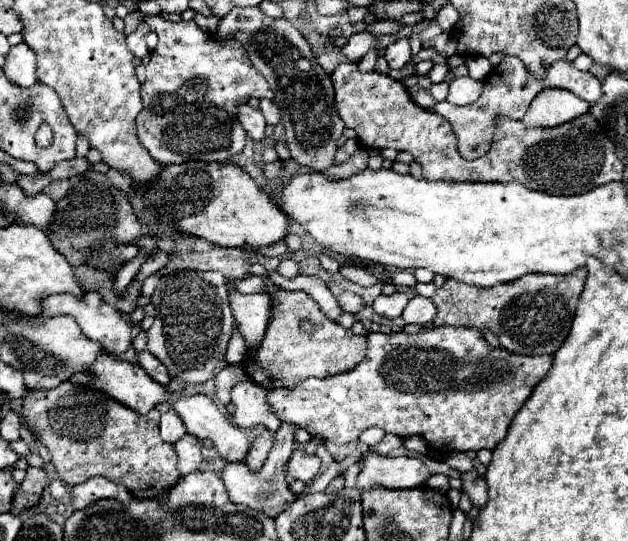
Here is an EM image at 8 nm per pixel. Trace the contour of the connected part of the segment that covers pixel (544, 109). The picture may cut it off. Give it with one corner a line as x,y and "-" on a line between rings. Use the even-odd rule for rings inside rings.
543,88
531,102
525,112
523,124
527,126
559,126
575,116
581,116
589,110
585,100
573,96
573,92
559,88

